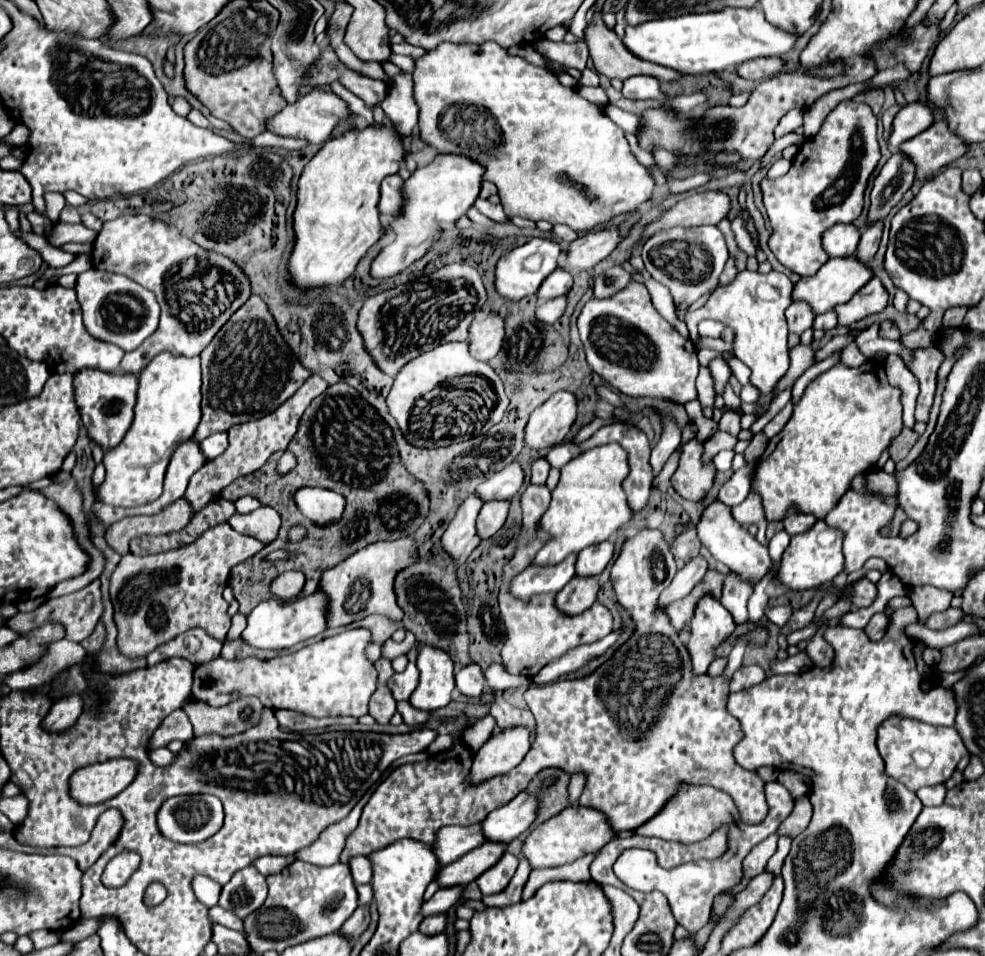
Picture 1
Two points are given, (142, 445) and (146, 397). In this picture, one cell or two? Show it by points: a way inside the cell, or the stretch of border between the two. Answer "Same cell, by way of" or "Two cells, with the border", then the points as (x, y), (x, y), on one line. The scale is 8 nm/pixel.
Same cell, by way of (140, 436)

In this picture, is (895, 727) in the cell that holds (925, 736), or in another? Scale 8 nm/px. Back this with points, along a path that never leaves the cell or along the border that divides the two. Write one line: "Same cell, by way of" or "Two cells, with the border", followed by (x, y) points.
Same cell, by way of (897, 735)

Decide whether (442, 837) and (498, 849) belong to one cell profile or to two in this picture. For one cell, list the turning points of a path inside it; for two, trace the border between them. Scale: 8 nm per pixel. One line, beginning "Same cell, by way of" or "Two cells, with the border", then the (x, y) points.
Two cells, with the border (442, 866), (452, 864), (455, 860), (462, 858), (467, 852), (482, 846), (486, 840)

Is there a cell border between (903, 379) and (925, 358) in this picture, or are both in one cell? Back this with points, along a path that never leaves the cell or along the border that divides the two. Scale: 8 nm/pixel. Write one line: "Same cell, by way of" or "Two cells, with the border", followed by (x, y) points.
Two cells, with the border (906, 363), (907, 368), (914, 374), (916, 381), (919, 381), (919, 393), (916, 399), (916, 408), (914, 411), (914, 417), (916, 422)

